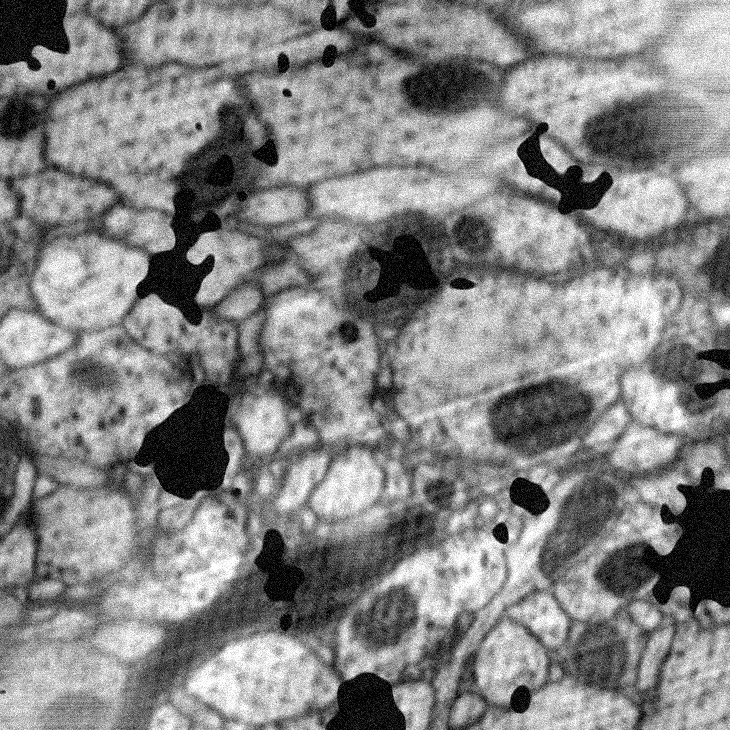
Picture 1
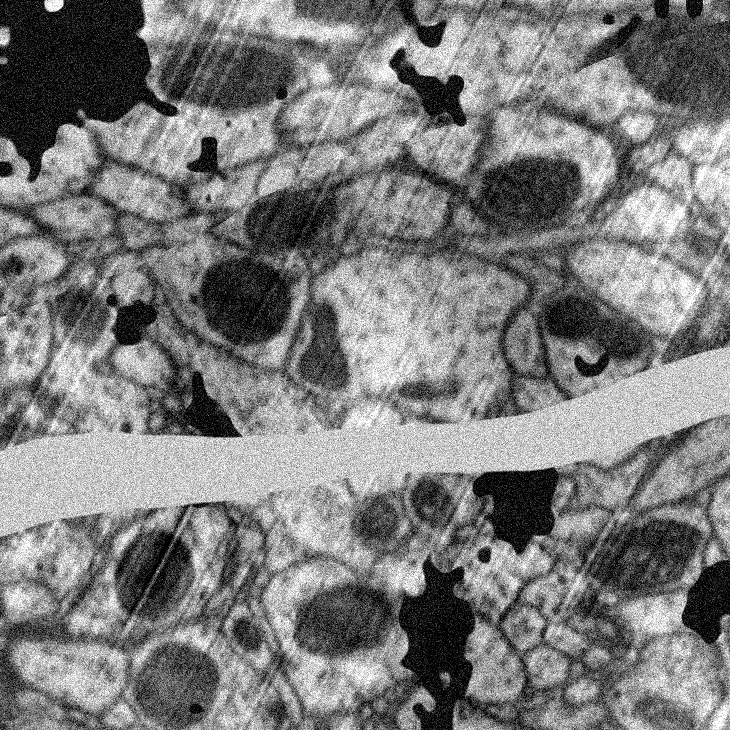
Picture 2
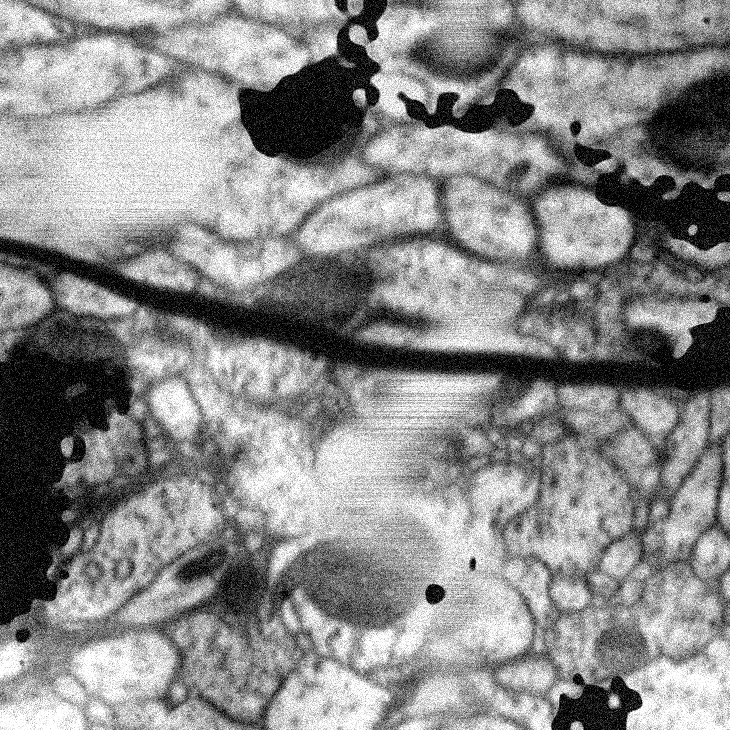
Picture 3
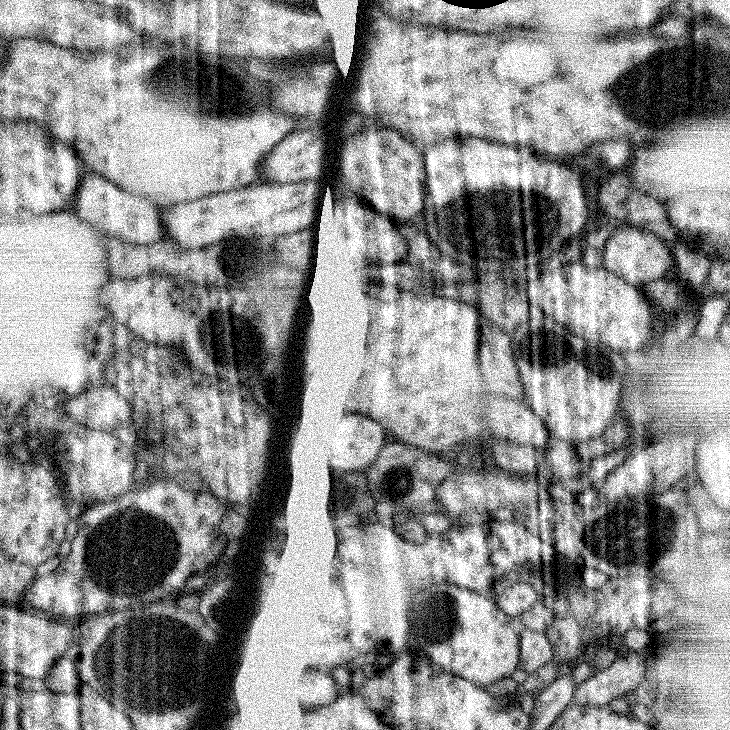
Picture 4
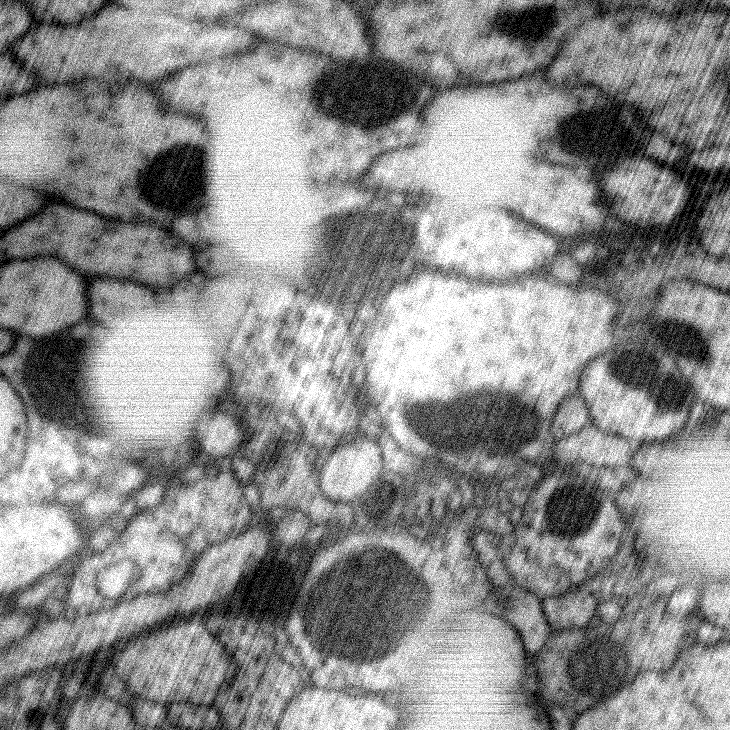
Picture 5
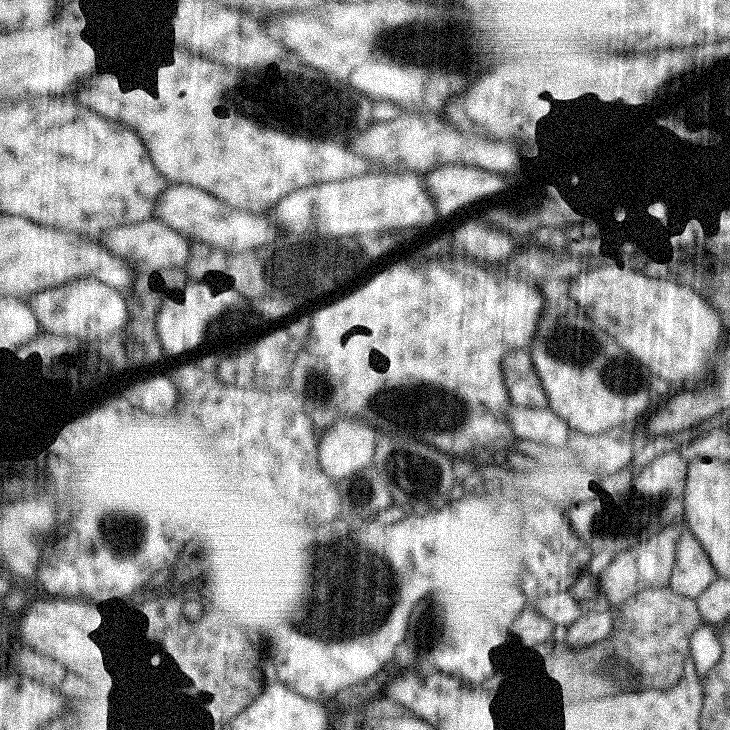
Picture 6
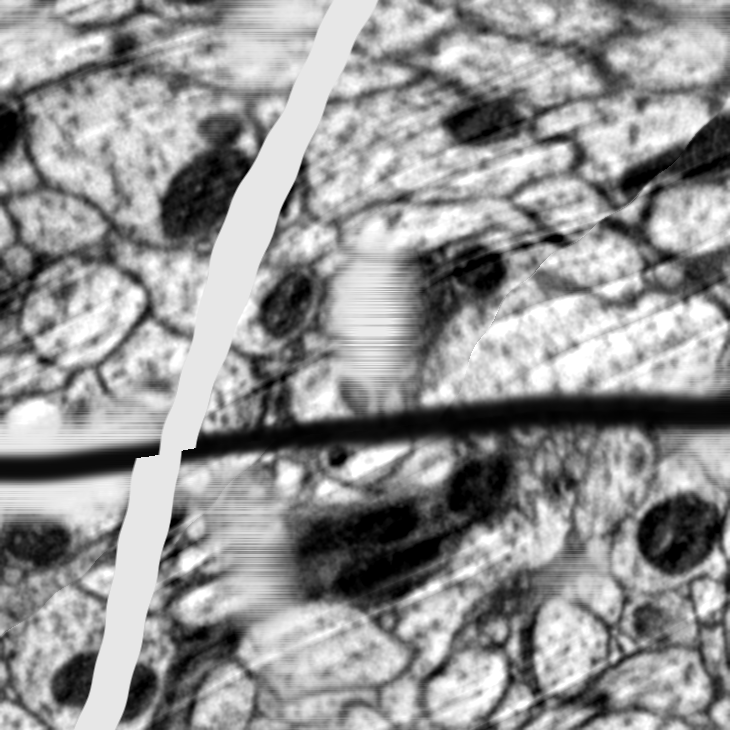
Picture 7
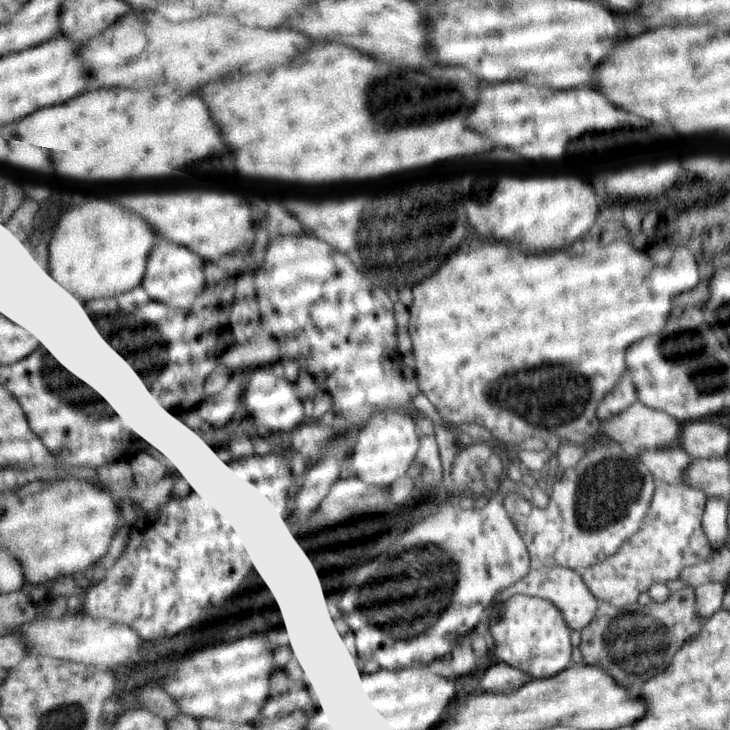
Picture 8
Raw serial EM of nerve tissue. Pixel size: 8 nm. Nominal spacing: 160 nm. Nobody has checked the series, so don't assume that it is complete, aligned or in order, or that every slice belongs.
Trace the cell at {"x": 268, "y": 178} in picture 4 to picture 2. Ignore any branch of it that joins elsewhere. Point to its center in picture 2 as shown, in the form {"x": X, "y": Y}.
{"x": 337, "y": 113}

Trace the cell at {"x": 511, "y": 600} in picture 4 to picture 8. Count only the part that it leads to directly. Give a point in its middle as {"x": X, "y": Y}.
{"x": 563, "y": 588}

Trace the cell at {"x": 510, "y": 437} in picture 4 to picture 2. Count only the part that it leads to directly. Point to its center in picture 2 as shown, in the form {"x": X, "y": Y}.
{"x": 539, "y": 396}

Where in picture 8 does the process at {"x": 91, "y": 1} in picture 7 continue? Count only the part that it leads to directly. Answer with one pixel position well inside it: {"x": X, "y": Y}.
{"x": 86, "y": 13}

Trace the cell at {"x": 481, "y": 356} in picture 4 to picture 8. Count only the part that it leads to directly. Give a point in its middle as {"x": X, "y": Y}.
{"x": 624, "y": 394}

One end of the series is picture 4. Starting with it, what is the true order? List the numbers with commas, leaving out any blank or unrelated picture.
4, 2, 6, 3, 5, 8, 1, 7

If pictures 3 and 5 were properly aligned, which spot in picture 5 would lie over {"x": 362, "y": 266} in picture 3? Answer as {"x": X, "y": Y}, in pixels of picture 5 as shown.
{"x": 383, "y": 221}

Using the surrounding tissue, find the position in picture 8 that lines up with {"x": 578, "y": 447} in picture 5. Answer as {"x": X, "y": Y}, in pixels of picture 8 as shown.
{"x": 606, "y": 424}

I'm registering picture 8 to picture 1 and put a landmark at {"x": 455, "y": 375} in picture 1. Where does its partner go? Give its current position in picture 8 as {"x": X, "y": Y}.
{"x": 484, "y": 349}

